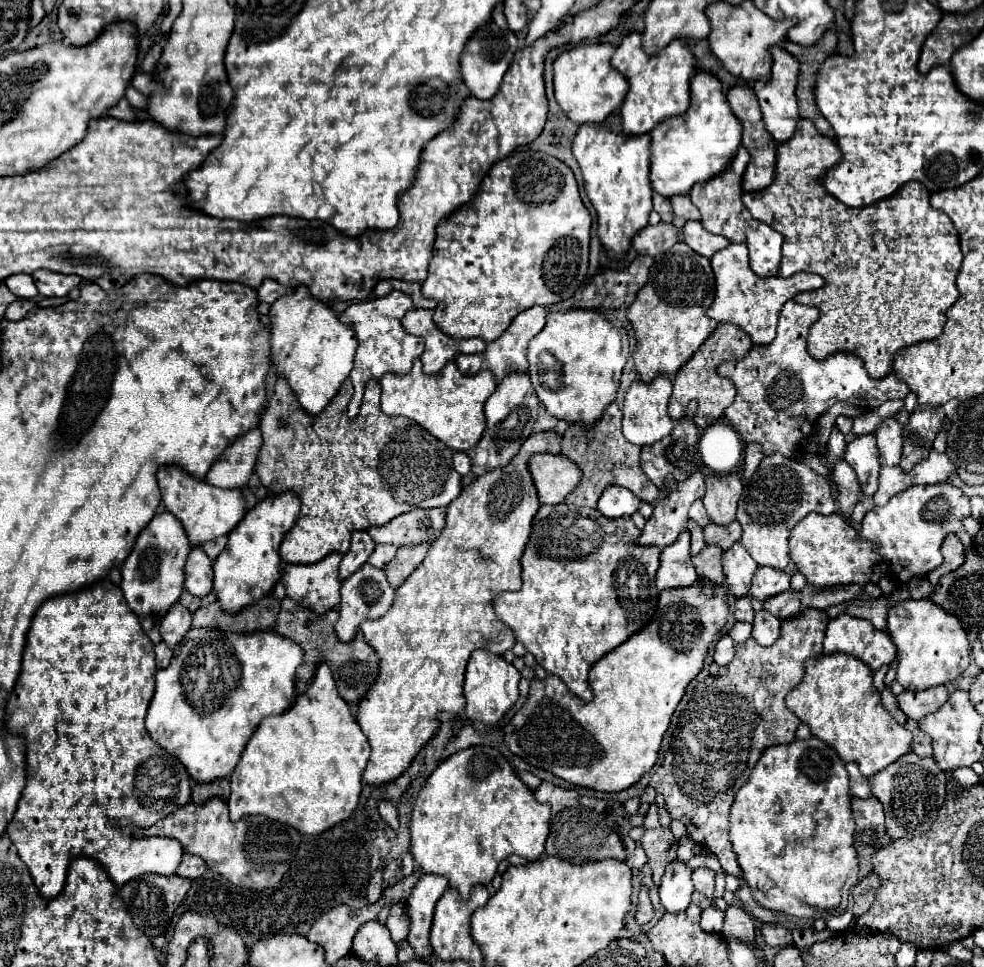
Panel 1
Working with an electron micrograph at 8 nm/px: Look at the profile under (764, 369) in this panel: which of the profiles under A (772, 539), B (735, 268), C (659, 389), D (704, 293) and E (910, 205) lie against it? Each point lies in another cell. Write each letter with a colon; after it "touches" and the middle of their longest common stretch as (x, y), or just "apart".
A: touches (781, 456)
B: touches (777, 325)
C: apart
D: apart
E: touches (833, 353)

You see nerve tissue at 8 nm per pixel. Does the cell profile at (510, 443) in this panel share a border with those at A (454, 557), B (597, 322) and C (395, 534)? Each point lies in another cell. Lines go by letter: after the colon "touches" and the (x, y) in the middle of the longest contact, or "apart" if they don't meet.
A: touches (514, 456)
B: touches (534, 389)
C: apart

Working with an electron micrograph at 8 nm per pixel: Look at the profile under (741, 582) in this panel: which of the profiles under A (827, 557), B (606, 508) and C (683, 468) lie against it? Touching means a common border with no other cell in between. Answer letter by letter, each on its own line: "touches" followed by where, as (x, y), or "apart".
A: apart
B: apart
C: apart

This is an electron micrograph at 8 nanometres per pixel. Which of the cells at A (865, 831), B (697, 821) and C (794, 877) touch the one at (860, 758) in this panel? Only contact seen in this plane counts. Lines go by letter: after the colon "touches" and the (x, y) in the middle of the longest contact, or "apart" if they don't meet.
A: apart
B: touches (795, 685)
C: touches (831, 748)

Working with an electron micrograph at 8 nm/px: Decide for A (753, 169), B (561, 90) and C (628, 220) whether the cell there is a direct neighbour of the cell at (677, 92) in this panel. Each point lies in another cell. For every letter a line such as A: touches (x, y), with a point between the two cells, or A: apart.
A: apart
B: touches (622, 75)
C: touches (635, 135)

